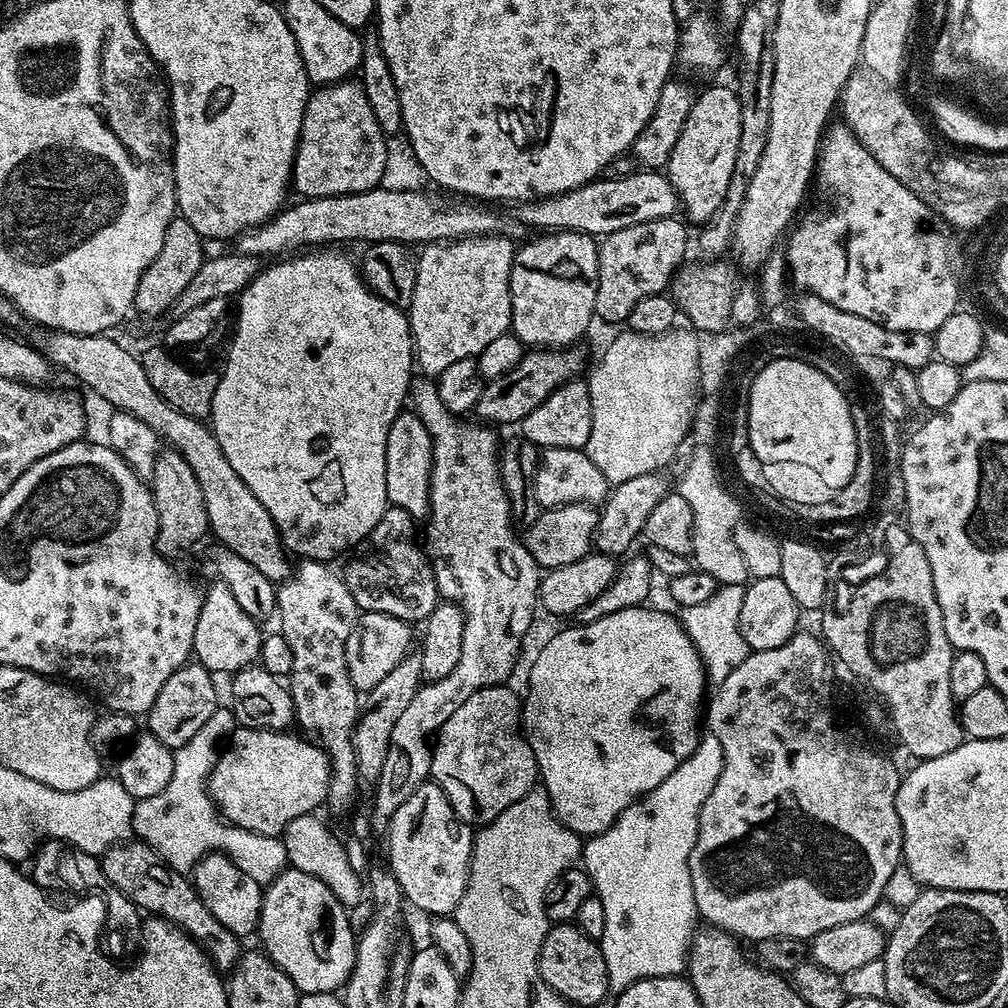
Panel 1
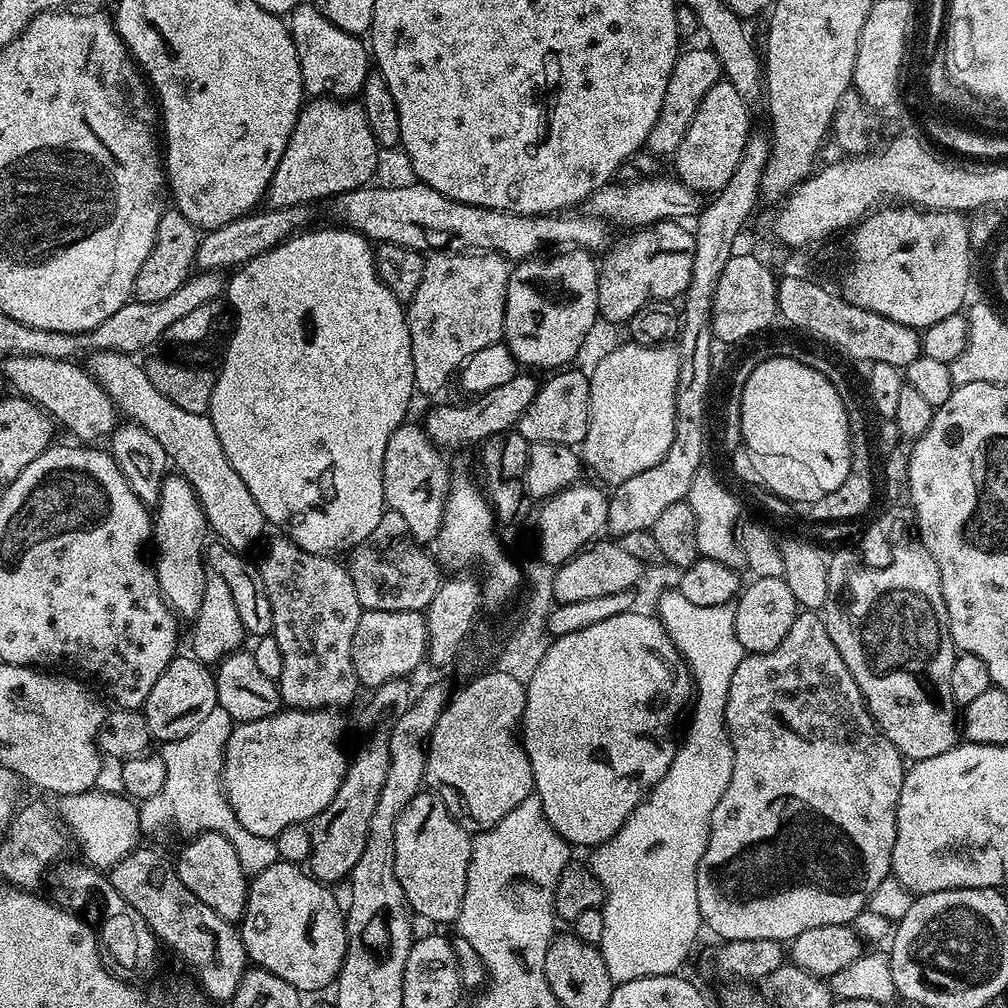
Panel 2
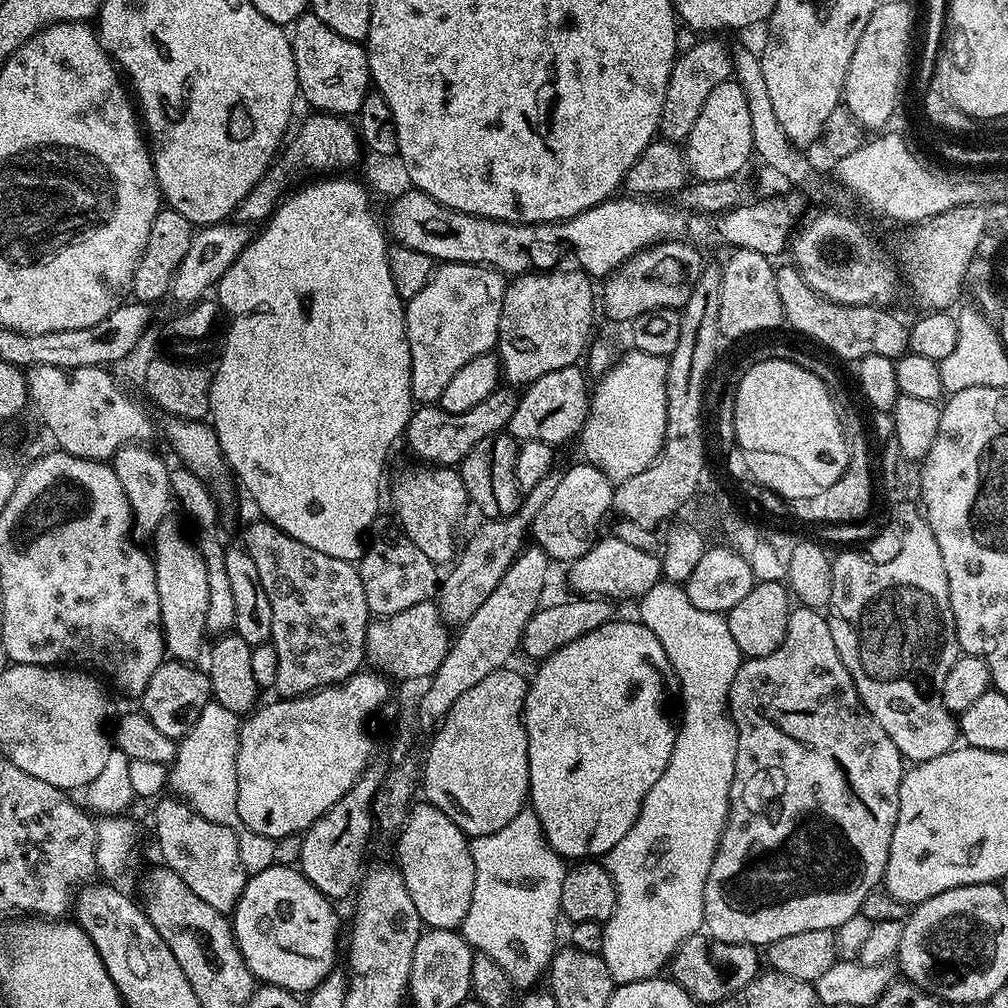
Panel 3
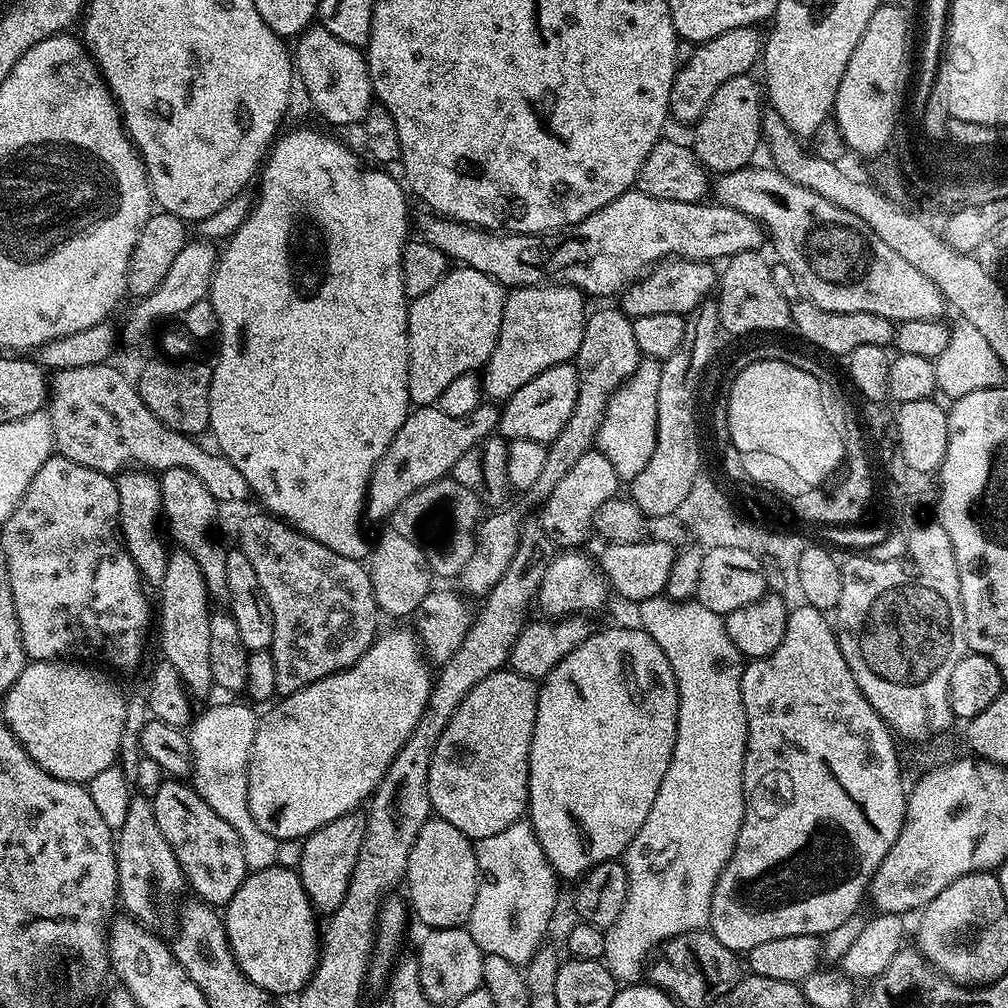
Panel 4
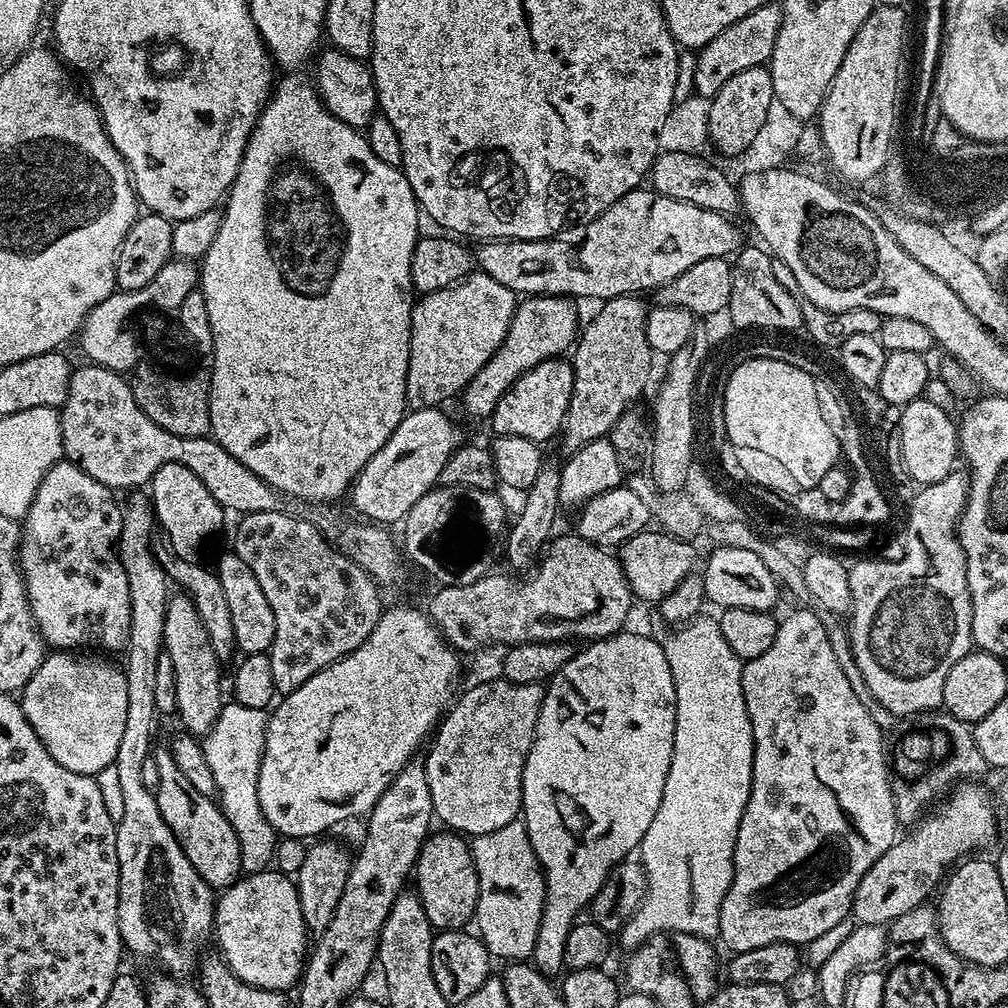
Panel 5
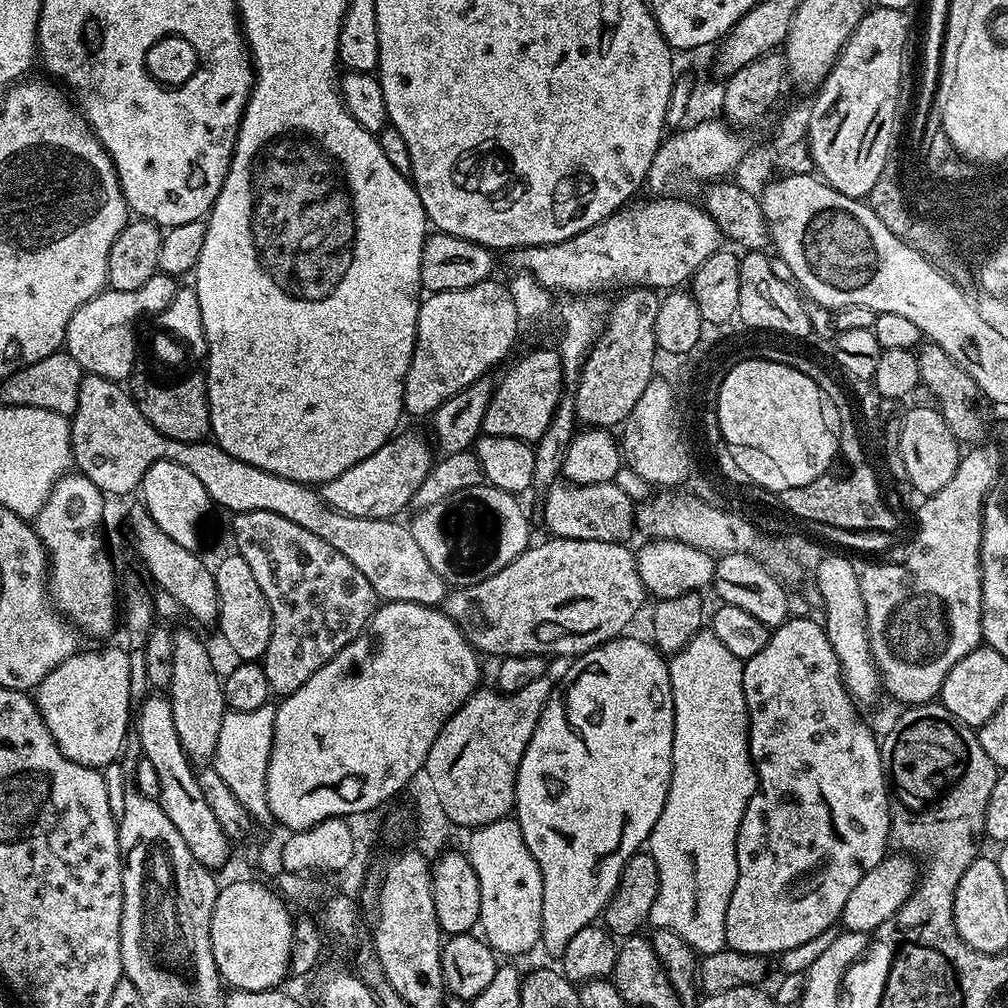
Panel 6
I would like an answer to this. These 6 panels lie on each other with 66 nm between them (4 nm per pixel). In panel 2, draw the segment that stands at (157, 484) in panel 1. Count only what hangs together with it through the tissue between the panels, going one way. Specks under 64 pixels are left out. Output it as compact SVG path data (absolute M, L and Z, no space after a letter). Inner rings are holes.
M169 474L162 482L162 494L154 505L151 547L156 547L156 581L164 601L181 621L195 620L202 610L202 594L206 590L210 572L206 567L206 539L209 535L208 519L200 505L194 486L182 475Z

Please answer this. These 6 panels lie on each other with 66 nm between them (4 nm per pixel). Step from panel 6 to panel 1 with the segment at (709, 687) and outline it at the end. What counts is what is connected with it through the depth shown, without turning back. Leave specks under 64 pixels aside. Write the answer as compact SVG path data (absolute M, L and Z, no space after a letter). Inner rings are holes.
M721 584L714 595L706 598L706 602L701 602L698 606L686 606L678 616L704 663L707 679L711 683L713 680L713 685L716 686L723 682L730 670L734 670L734 666L742 666L742 662L746 662L750 651L746 646L746 638L742 638L738 630L738 614L742 611L744 589L743 584ZM708 734L697 743L694 754L686 758L654 790L641 796L619 815L604 832L589 837L583 844L581 867L592 880L595 895L605 907L605 933L599 946L608 970L608 986L619 994L634 982L659 976L679 976L685 971L692 937L698 928L694 886L690 882L690 854L698 838L700 811L710 798L724 765L722 742Z

